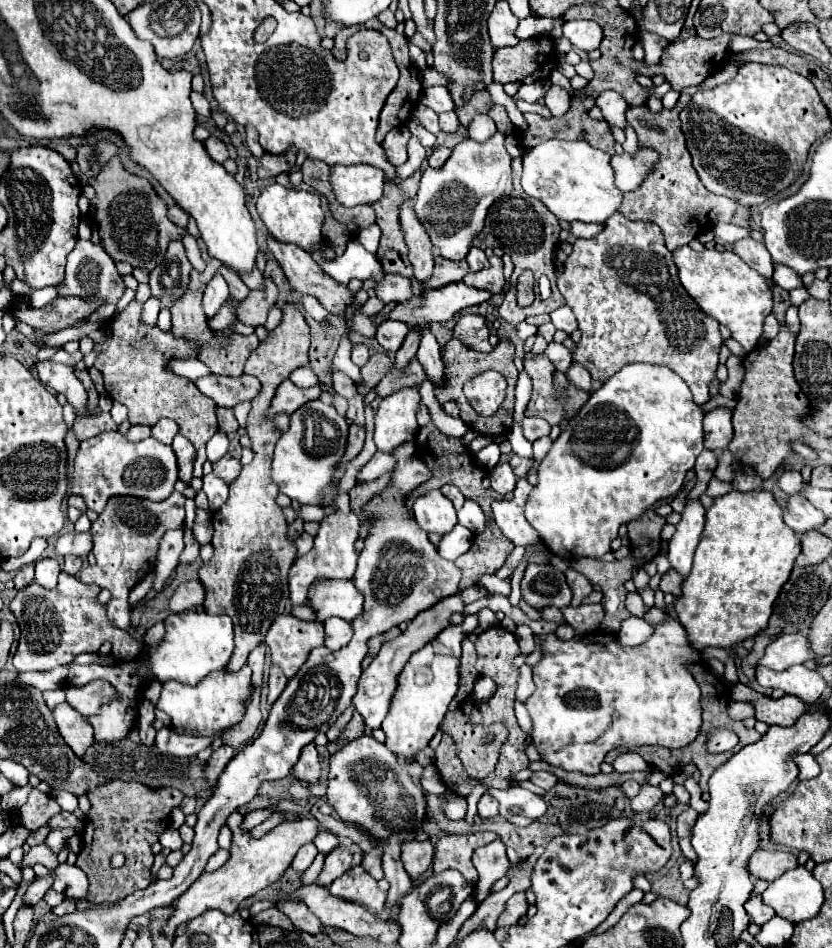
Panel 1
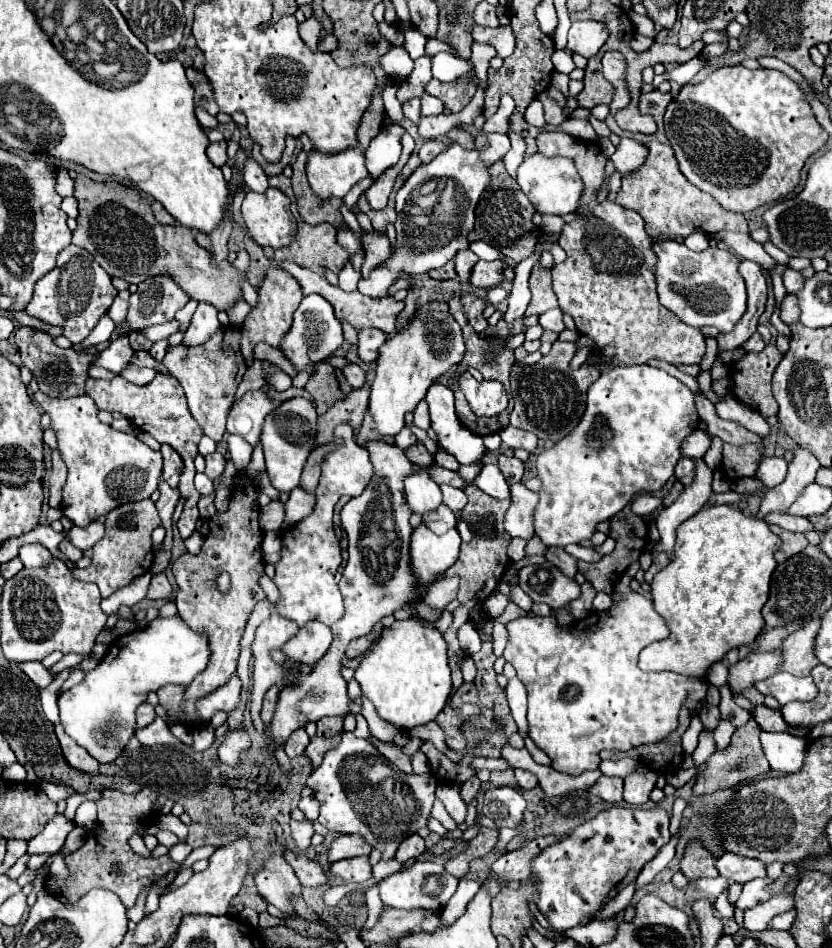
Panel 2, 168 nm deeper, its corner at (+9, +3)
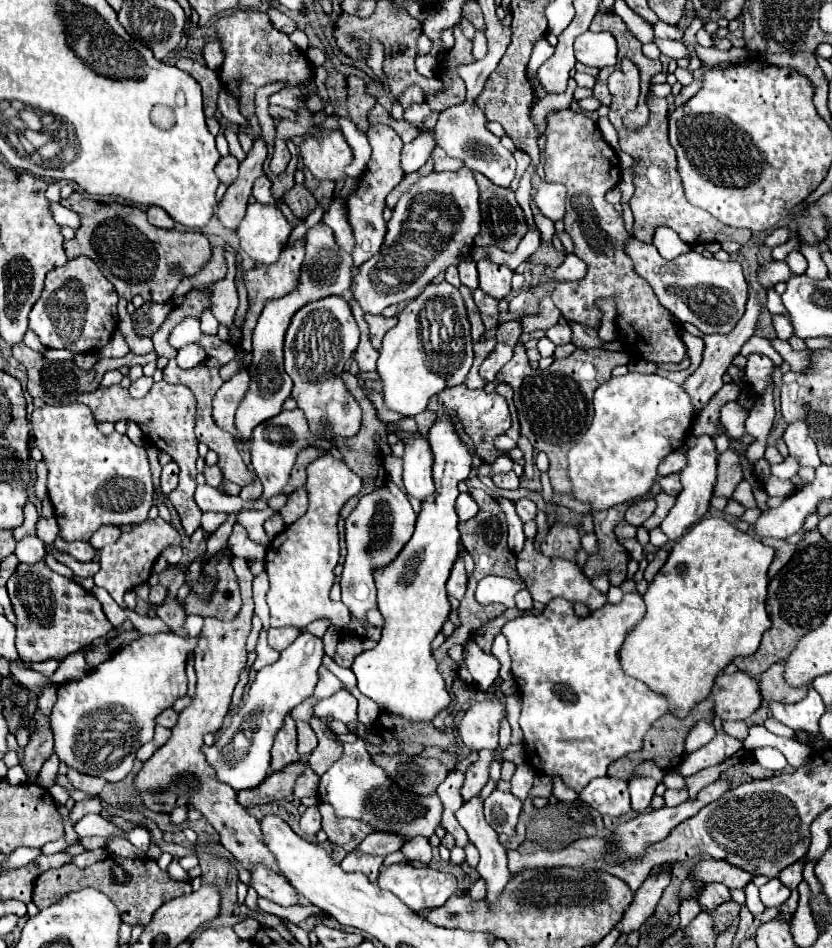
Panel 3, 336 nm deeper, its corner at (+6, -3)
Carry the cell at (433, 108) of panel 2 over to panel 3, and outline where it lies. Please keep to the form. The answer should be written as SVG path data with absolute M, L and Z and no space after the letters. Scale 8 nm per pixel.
M427 102L415 104L415 108L405 110L405 122L415 126L415 128L419 128L425 122L425 118L429 118L429 116L431 116L431 108L429 108Z

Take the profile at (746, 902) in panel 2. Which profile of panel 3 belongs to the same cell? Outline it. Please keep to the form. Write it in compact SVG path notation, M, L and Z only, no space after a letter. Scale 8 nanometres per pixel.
M773 878L765 886L761 886L761 902L767 908L779 908L789 896L791 896L791 890L787 886L783 886L777 878Z

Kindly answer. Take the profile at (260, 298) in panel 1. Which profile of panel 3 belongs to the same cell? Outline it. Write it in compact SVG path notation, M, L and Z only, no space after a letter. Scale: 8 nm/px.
M73 192L69 198L61 200L61 204L81 216L75 238L65 242L67 256L77 258L83 254L91 258L115 286L117 294L127 300L141 294L147 302L167 302L173 296L169 292L173 292L183 278L195 276L211 260L211 244L203 232L155 228L147 222L147 212L139 206L119 202L105 204L85 198L81 192Z

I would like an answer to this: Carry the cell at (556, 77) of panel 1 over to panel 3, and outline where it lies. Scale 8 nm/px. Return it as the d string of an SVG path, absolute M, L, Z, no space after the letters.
M539 176L531 178L531 186L535 188L533 200L537 202L537 206L543 212L543 216L547 216L553 222L563 220L563 214L565 214L565 192L567 192L567 188L563 184L547 182L547 180L539 178Z

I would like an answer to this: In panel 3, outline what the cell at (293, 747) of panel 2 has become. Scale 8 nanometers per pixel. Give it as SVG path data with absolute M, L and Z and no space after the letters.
M297 722L297 752L301 756L311 754L317 748L317 736L309 724Z

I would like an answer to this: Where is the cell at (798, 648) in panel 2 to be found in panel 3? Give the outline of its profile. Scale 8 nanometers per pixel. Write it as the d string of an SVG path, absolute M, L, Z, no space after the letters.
M785 662L773 664L761 676L761 694L763 694L763 700L775 700L775 702L791 704L791 702L803 700L803 696L807 696L807 690L809 690L809 684L793 688L785 680Z

